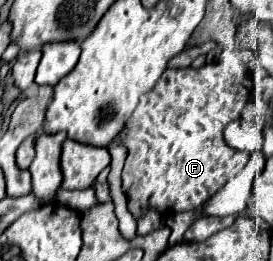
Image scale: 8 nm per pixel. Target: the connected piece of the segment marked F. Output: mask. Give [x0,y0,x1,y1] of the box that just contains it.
[114,64,250,220]

